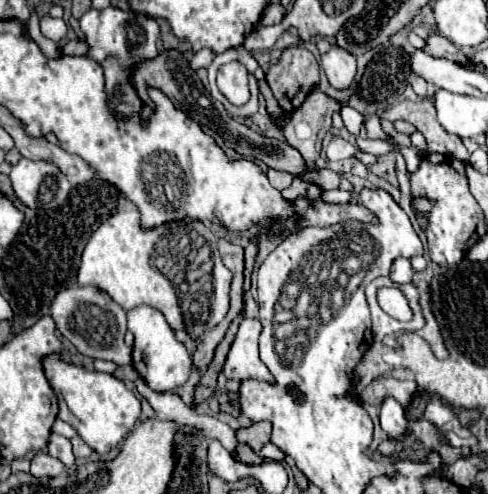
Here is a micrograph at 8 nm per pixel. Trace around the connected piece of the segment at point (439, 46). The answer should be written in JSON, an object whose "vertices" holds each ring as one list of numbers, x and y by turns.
{"vertices":[[437,33,427,37,423,51,431,57,443,57,449,61,465,61,465,55,453,43,449,43,445,37,441,37]]}

